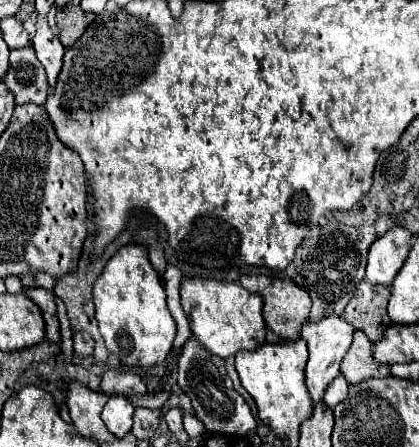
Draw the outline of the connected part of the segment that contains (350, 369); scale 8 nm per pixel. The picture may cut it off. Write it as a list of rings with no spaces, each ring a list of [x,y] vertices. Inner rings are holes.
[[[355,331],[355,339],[341,363],[341,375],[345,375],[349,383],[361,383],[365,379],[385,377],[389,373],[389,365],[375,363],[373,343],[367,339],[367,335],[363,331]]]

